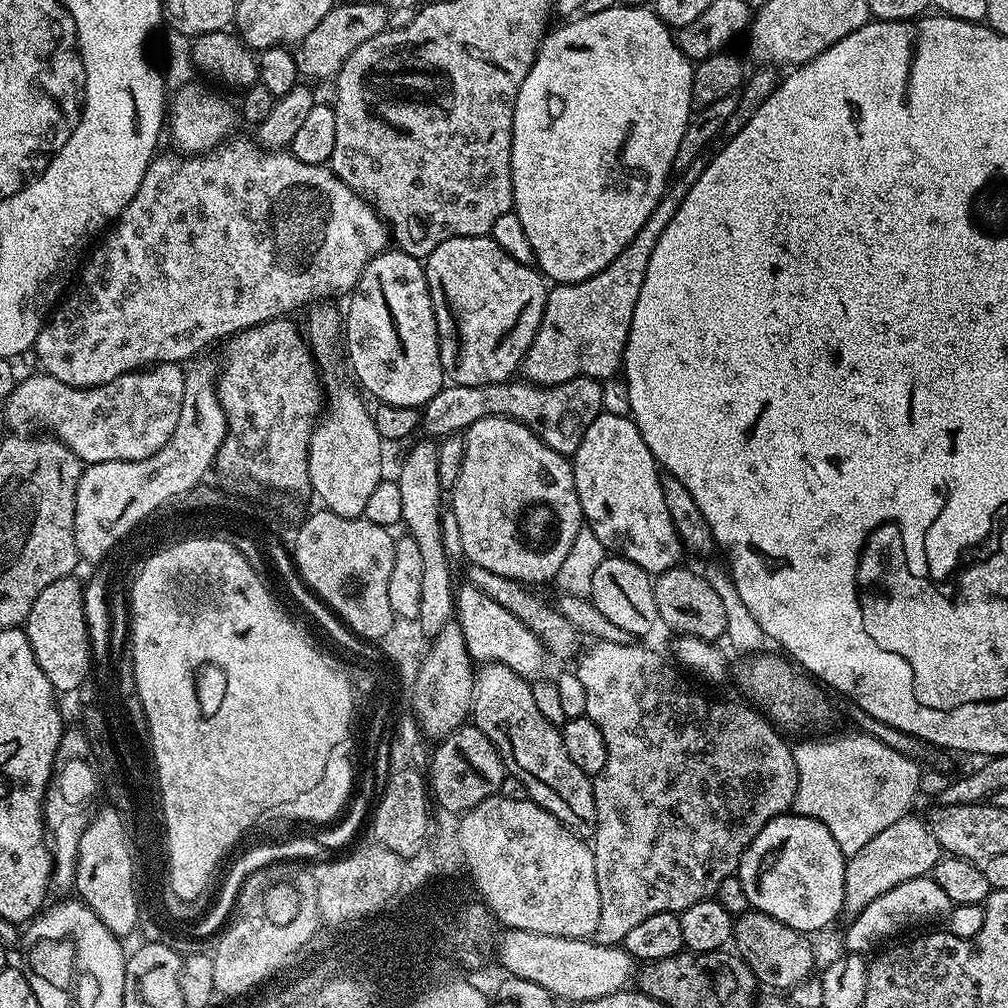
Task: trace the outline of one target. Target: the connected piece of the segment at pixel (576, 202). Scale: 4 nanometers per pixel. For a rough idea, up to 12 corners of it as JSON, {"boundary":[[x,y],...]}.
{"boundary":[[651,7],[545,35],[512,207],[580,284],[640,233],[694,111]]}

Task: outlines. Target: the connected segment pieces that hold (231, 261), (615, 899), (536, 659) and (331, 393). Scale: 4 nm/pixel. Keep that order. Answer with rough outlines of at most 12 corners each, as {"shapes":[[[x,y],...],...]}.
{"shapes":[[[153,156],[38,334],[71,388],[351,293],[323,164]],[[644,642],[574,665],[602,730],[598,944],[737,875],[793,745]],[[471,586],[454,599],[466,650],[525,678],[543,670],[544,641]],[[323,377],[308,443],[311,491],[359,520],[386,444],[351,379]]]}

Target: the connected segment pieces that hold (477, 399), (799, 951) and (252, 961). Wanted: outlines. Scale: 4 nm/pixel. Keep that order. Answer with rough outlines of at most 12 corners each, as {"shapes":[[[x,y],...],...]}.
{"shapes":[[[603,383],[446,384],[424,405],[430,438],[508,416],[575,455],[605,409]],[[765,912],[734,920],[735,951],[768,990],[813,975],[805,933]],[[296,864],[250,874],[210,952],[240,996],[293,963],[318,926]]]}

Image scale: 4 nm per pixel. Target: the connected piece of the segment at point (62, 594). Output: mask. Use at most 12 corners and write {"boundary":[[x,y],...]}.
{"boundary":[[58,578],[34,598],[30,650],[57,693],[94,661],[85,590]]}

